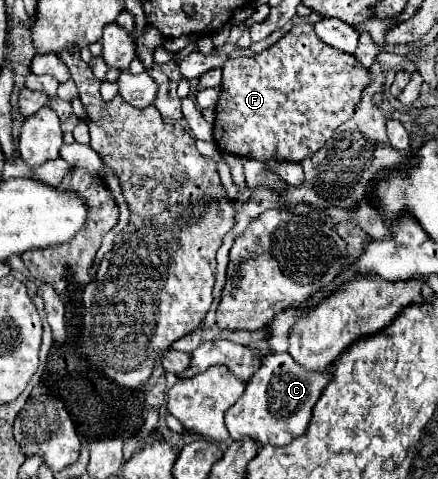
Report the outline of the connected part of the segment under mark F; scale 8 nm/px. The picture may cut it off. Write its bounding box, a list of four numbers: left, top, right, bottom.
[214,24,372,162]

